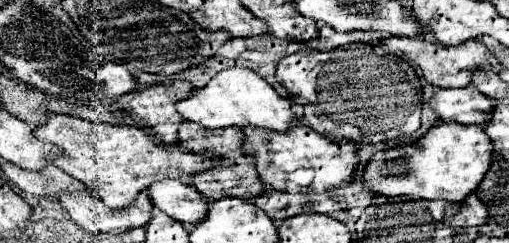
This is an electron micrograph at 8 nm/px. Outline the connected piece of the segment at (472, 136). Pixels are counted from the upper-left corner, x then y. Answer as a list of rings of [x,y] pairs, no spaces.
[[[438,122],[420,140],[408,146],[392,146],[378,150],[366,164],[362,186],[378,198],[426,198],[462,202],[464,196],[476,190],[480,178],[492,162],[492,144],[482,126],[462,126],[458,122]]]

